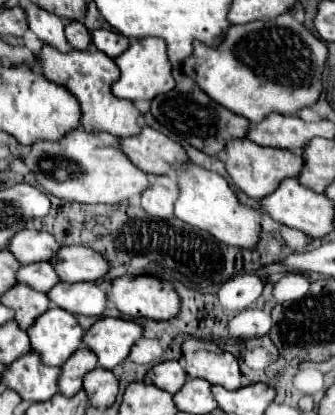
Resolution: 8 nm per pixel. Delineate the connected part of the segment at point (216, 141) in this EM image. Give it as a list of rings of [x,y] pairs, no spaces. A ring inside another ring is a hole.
[[[173,70],[175,82],[177,86],[167,92],[161,94],[153,100],[151,104],[151,114],[157,118],[159,124],[163,124],[179,142],[187,142],[193,148],[209,154],[209,156],[217,156],[225,150],[225,144],[233,138],[245,138],[245,132],[249,132],[251,122],[239,114],[233,114],[231,110],[227,110],[225,106],[217,104],[215,100],[211,100],[193,78],[185,76],[181,70]]]

